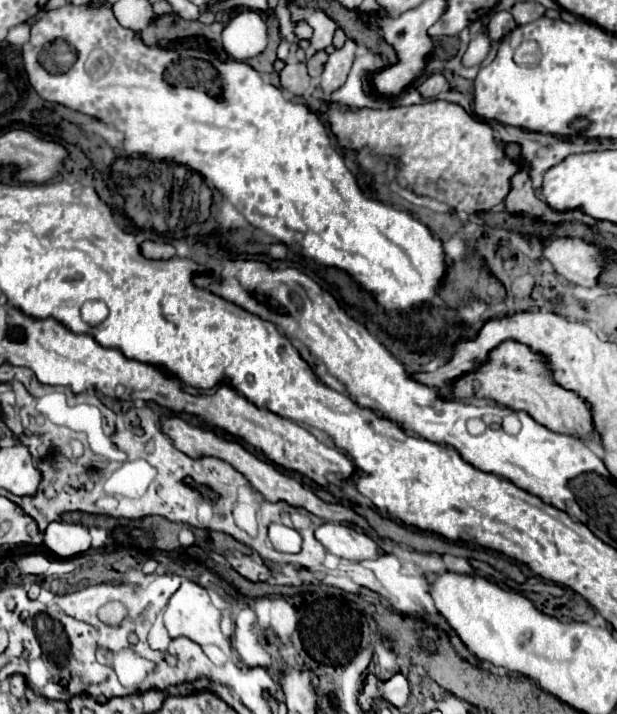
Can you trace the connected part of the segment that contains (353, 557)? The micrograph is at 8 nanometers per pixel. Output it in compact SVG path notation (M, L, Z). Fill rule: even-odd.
M324 523L314 531L314 535L326 551L350 561L376 559L380 555L378 545L368 535L342 523Z

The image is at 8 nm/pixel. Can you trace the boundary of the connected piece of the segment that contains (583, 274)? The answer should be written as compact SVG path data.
M548 239L542 247L544 257L552 267L568 281L582 287L596 287L596 273L600 273L600 261L596 261L596 249L582 239Z

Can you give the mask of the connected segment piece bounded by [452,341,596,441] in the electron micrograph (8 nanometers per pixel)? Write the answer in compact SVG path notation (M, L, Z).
M504 341L504 345L496 347L490 353L490 361L482 365L480 371L464 375L460 381L456 381L452 393L456 397L470 397L470 395L490 397L500 405L530 413L532 419L536 419L554 433L588 437L590 441L596 441L596 433L590 421L592 413L588 405L584 405L584 401L576 397L576 393L568 393L566 389L560 389L560 385L552 385L552 381L548 379L548 369L540 365L540 357L536 357L532 349L520 345L518 341Z

